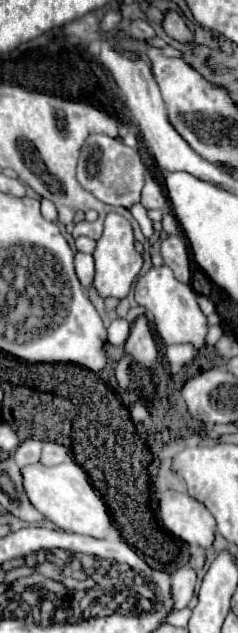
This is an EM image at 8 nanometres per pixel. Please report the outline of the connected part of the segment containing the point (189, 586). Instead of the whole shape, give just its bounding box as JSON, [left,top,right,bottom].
[171,567,197,609]

